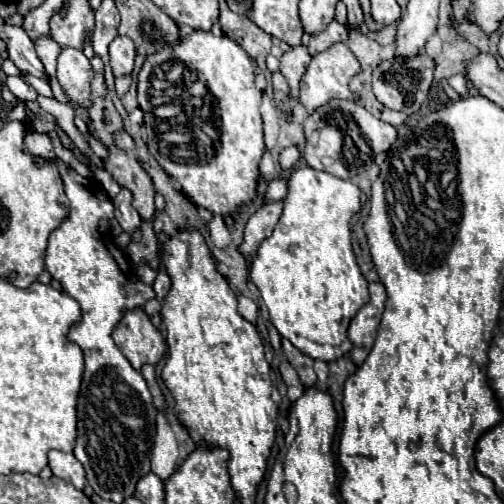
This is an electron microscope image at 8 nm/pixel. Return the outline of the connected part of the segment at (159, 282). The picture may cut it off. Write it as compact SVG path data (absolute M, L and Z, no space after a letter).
M164 270L158 272L152 288L154 288L154 292L156 292L156 300L162 300L162 298L168 294L168 290L170 290L170 278L168 278L168 274L166 274Z

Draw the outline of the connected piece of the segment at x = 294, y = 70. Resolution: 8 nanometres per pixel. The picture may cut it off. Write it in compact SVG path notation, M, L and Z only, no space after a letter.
M296 46L290 52L284 52L280 58L280 72L288 80L290 86L290 98L298 100L298 82L304 76L304 70L310 64L310 54L304 46Z

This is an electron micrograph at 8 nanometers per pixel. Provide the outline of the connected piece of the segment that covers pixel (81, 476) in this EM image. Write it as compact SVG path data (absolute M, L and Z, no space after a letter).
M60 450L48 452L48 466L52 468L52 474L62 478L64 482L76 486L76 490L82 490L86 486L86 474L82 464L74 458L74 454L66 454Z

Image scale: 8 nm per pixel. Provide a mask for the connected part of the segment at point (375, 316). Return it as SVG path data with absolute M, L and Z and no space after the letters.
M380 280L378 282L370 282L370 302L366 306L362 306L358 310L358 314L350 322L348 336L350 336L350 340L354 344L352 360L358 366L366 360L366 356L372 350L376 328L380 324L386 300L388 300L388 294L384 290L384 284Z

